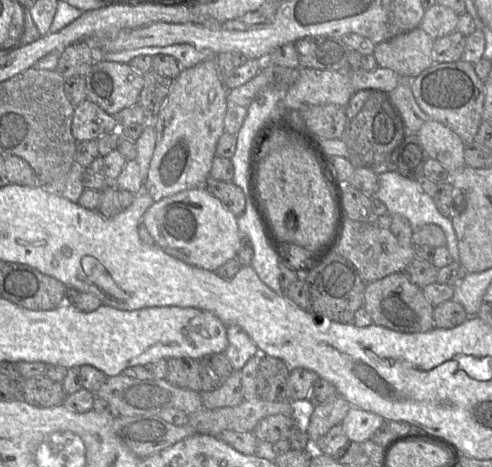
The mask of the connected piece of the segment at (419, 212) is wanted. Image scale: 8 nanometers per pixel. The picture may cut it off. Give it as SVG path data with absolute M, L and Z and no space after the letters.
M397 171L377 173L379 188L372 196L377 197L387 207L389 215L401 215L411 224L412 233L414 228L425 224L437 224L446 235L446 247L454 261L459 261L458 240L452 225L451 218L443 216L437 209L433 197L429 196L420 186L417 180L403 177Z

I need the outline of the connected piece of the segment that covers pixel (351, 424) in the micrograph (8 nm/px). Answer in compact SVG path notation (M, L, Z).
M351 406L341 424L349 441L360 444L370 439L384 422L378 414Z

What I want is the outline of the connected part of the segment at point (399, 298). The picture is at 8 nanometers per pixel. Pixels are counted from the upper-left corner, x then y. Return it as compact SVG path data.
M404 272L367 283L363 307L374 324L397 332L425 333L434 328L434 306L425 298L422 288L412 283Z

